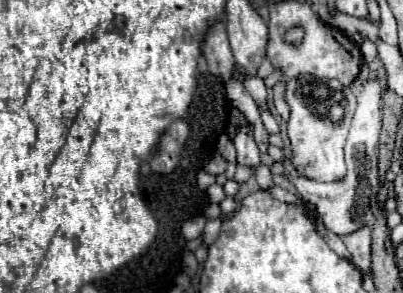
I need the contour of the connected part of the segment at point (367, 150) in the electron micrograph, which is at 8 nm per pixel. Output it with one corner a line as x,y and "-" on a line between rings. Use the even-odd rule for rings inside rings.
357,77
351,85
351,91
357,97
357,109
351,121
351,129
347,135
347,143
345,143
345,163
347,163
347,175
339,181
331,181
331,183
319,183
319,181
311,181
307,177
291,177
291,183
295,185
297,193
311,205
317,209
319,217
323,219
323,225
339,235
351,235
357,229
361,229
367,219
365,217
373,217
371,211
371,199
377,197
379,193
379,177
377,177
377,157
379,157
379,133
381,133
381,119
383,119
383,93
387,89
385,79
361,79

